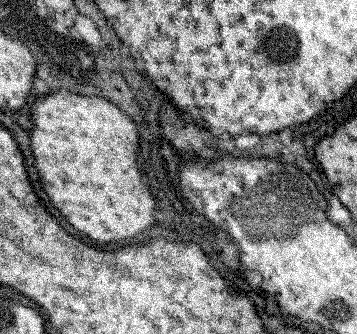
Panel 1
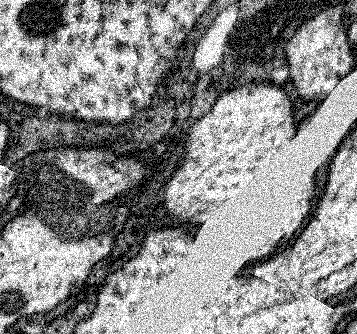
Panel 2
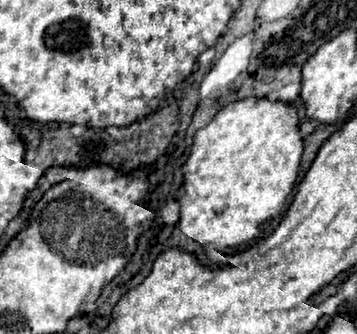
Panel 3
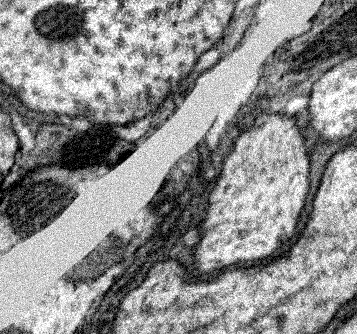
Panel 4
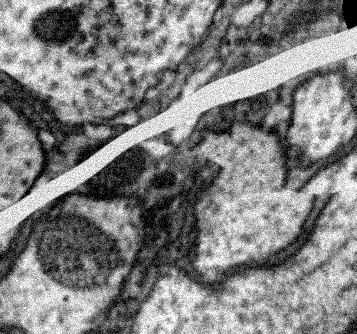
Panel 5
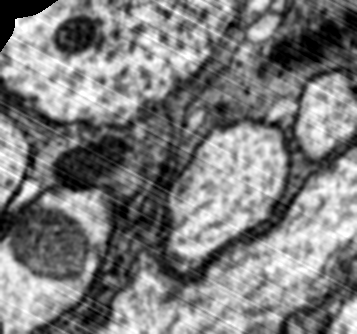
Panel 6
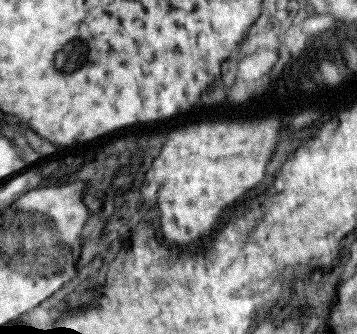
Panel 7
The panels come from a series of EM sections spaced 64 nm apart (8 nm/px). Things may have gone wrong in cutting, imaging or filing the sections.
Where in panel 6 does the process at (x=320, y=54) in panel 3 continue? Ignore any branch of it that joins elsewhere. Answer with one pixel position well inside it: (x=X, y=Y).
(x=330, y=117)

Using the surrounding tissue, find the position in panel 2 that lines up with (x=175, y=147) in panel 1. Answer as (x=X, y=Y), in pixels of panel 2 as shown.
(x=162, y=138)

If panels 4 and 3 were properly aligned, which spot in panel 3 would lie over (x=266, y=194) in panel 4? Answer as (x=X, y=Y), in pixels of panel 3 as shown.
(x=241, y=174)

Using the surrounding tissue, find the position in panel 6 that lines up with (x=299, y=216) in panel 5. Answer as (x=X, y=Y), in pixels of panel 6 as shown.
(x=277, y=199)

